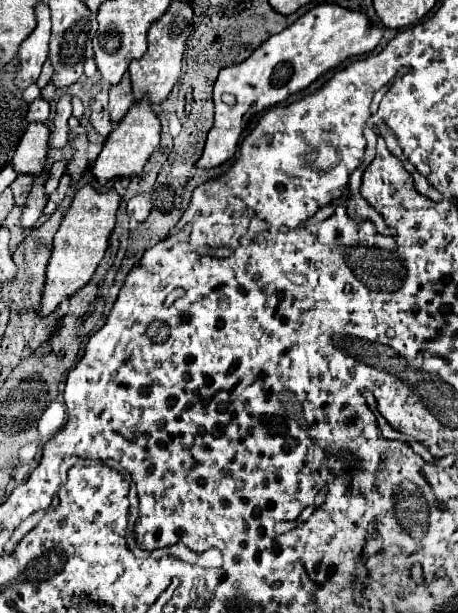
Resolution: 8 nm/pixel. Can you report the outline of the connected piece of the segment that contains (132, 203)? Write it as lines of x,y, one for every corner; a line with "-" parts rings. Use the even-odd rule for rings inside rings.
134,195
128,201
128,215
136,223
142,223
150,215
150,209
152,209
152,203
150,203
148,195

